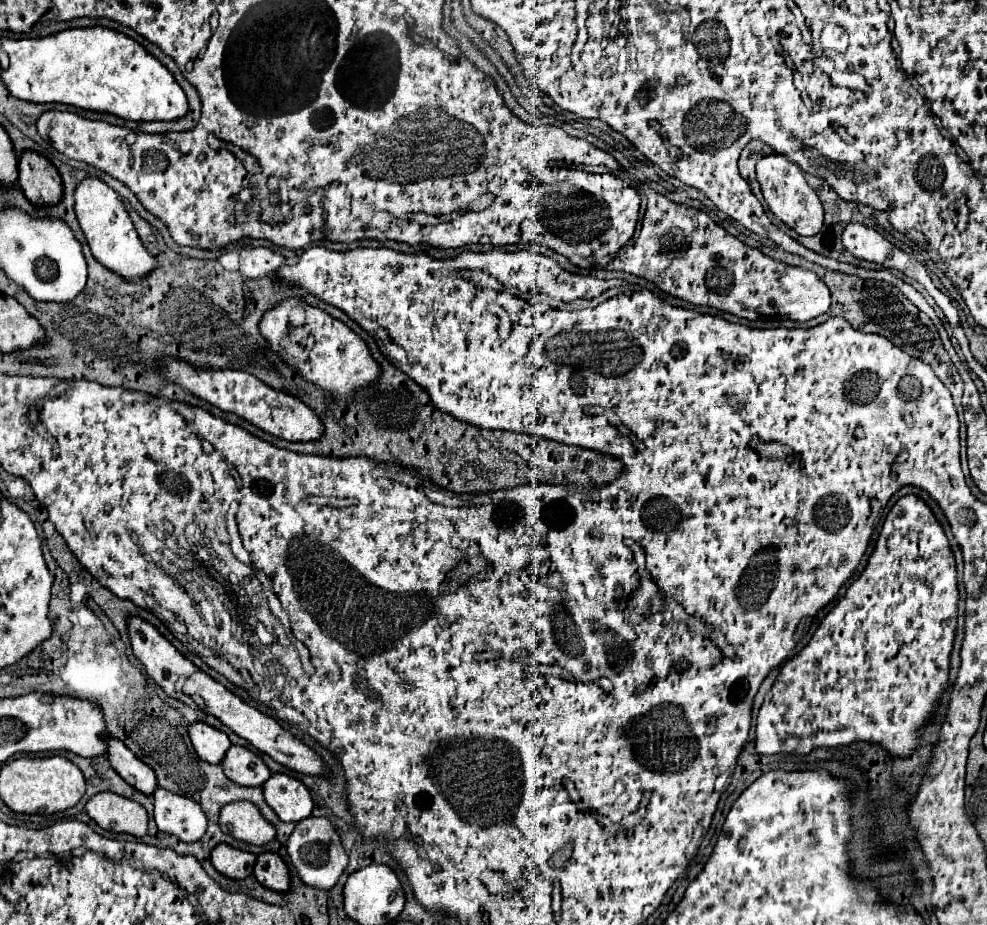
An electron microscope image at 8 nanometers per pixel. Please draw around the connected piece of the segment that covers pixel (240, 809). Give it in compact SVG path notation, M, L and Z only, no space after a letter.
M250 802L226 804L220 812L220 826L236 840L248 844L268 844L276 836L276 828L262 816L258 806Z

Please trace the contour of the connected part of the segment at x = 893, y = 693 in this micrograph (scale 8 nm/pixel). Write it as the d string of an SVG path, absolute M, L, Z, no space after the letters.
M904 496L900 498L892 510L888 512L884 526L880 530L880 536L874 544L874 550L868 558L868 564L864 566L862 574L848 586L846 594L838 600L838 604L826 614L820 628L814 632L812 640L802 648L796 656L786 660L786 664L780 668L780 674L774 680L774 686L766 694L758 718L756 718L756 754L768 756L768 754L810 754L814 748L822 746L840 746L850 744L854 740L870 740L876 744L882 744L884 750L888 750L894 756L910 756L918 746L918 730L924 726L932 710L936 708L946 682L948 682L948 668L950 668L950 652L952 642L956 634L956 616L958 616L958 584L956 584L956 564L954 556L948 544L948 538L938 524L932 510L920 500L918 496Z

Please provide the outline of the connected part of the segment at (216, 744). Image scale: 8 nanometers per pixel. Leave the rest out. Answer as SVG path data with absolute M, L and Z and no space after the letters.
M196 722L196 724L190 724L188 728L190 732L190 738L192 738L192 744L198 752L198 756L210 764L220 764L224 754L228 752L228 748L232 746L230 738L216 730L214 726L208 726L206 722Z

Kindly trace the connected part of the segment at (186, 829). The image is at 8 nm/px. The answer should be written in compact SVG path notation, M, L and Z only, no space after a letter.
M158 788L154 798L154 820L158 830L178 836L182 842L196 842L208 828L202 806L186 796Z

